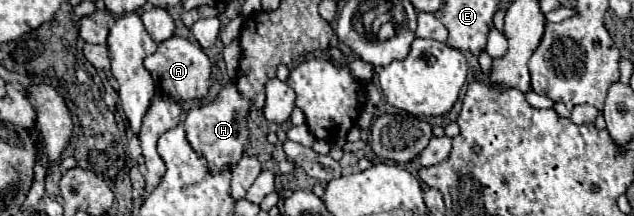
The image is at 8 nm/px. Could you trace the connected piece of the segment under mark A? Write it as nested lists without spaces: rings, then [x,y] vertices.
[[[172,36],[172,38],[160,42],[158,50],[144,60],[144,66],[152,74],[156,88],[160,88],[158,92],[164,92],[164,94],[168,94],[168,96],[172,96],[180,102],[202,98],[202,96],[208,94],[208,88],[210,88],[210,60],[200,46],[192,44],[186,38]]]

